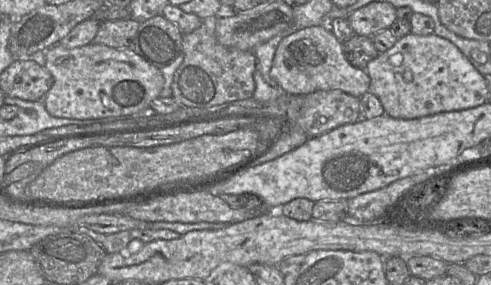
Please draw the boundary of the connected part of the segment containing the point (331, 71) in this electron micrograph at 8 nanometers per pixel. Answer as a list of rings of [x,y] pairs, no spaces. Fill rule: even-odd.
[[[328,23],[304,28],[282,38],[275,52],[270,76],[289,95],[341,90],[360,98],[369,91],[371,82],[365,70],[355,68],[347,61],[342,43],[329,30]]]

